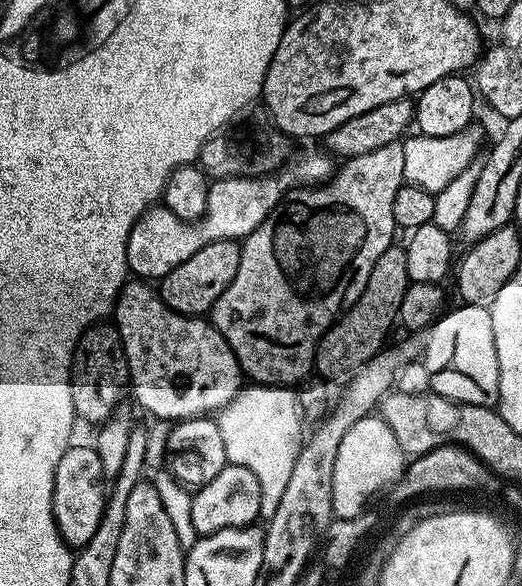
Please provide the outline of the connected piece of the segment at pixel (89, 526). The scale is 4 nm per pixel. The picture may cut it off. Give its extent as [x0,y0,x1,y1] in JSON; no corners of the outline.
[53,445,109,548]

